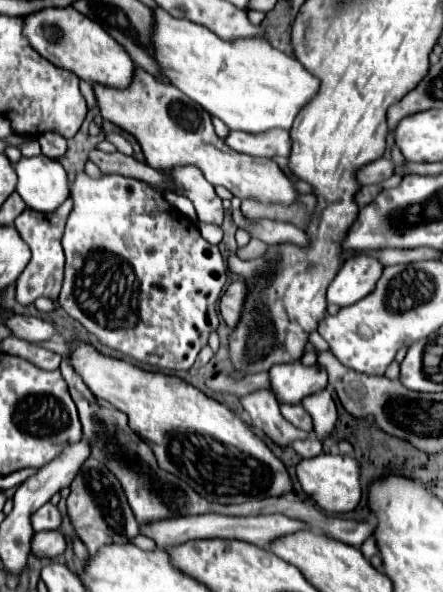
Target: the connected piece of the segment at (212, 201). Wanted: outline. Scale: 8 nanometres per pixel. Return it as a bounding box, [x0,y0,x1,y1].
[171,166,223,226]

